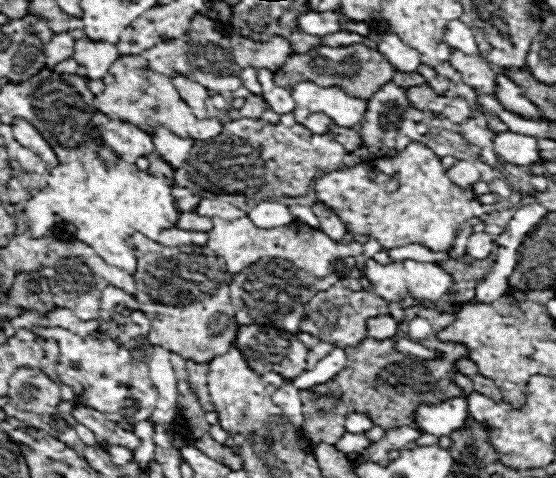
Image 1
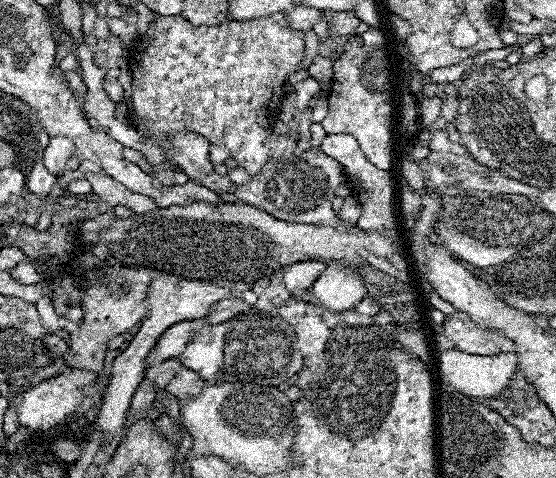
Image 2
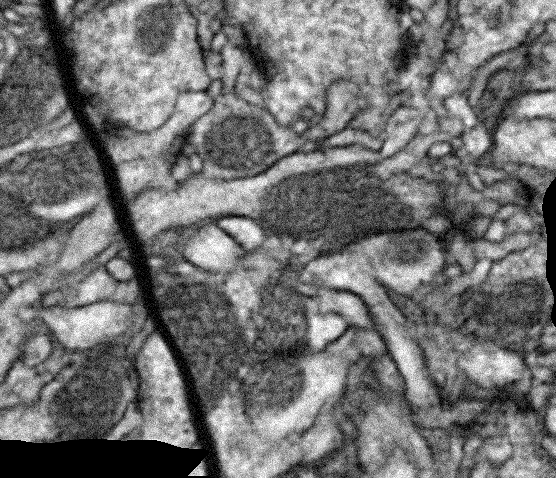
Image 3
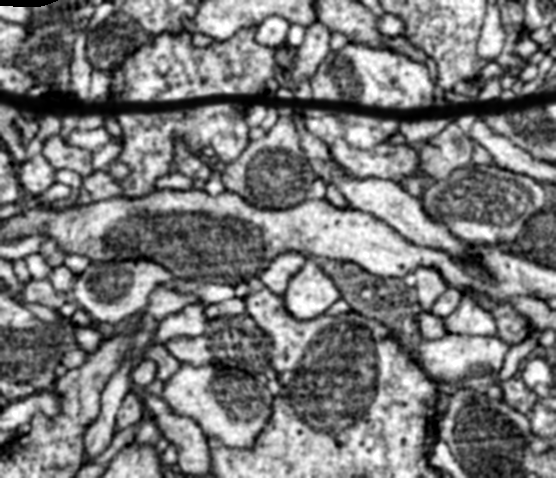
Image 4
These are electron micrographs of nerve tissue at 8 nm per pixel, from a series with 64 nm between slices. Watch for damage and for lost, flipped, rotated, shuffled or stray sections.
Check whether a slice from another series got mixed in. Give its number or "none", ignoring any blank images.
1

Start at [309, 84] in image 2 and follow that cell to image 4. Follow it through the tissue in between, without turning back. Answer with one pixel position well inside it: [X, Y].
[273, 172]

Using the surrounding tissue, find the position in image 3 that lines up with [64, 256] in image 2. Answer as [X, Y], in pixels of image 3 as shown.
[458, 217]

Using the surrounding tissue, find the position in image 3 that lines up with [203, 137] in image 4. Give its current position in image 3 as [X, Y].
[316, 97]

